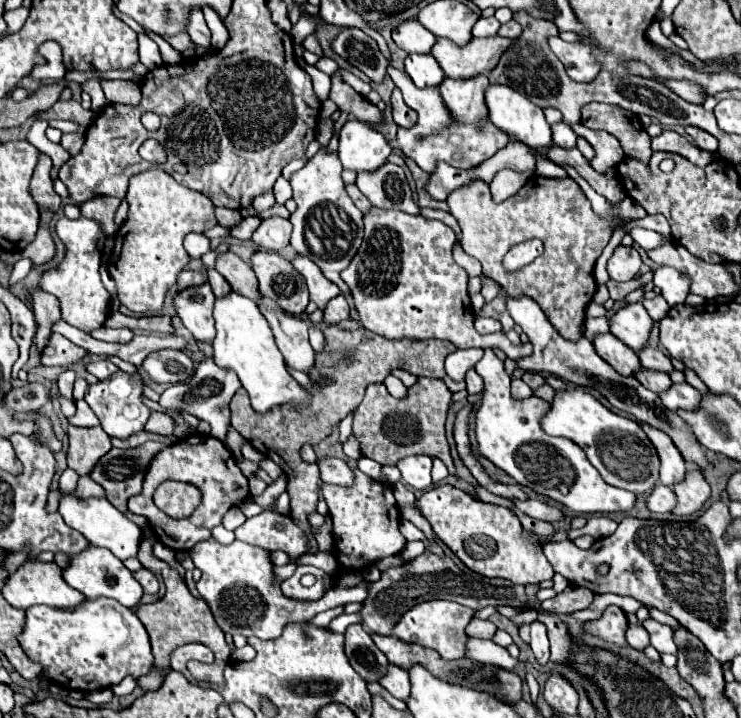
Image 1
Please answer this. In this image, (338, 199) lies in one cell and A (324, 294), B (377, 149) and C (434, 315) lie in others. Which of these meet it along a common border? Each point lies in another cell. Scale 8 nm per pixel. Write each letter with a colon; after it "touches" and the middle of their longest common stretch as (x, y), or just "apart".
A: touches (320, 271)
B: touches (340, 160)
C: touches (352, 257)

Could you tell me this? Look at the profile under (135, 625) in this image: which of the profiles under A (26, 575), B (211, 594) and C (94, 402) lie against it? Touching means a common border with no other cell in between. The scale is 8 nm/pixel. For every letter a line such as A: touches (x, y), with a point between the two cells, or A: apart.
A: touches (55, 606)
B: apart
C: apart

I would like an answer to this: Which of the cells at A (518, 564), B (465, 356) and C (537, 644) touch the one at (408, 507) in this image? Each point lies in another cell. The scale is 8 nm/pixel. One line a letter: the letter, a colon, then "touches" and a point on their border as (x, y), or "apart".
A: touches (425, 517)
B: apart
C: apart

